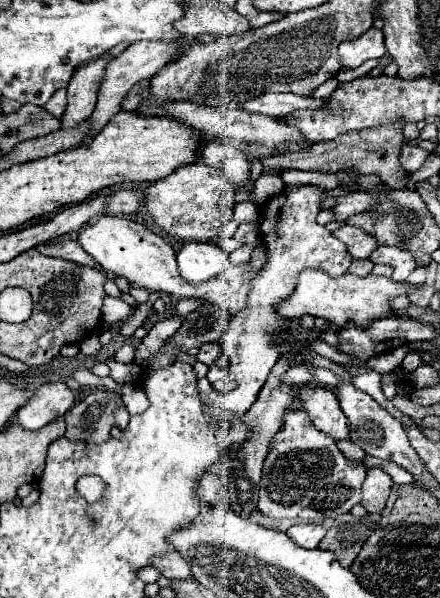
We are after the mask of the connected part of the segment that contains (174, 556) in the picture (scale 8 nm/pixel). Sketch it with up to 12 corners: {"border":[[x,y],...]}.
{"border":[[174,550],[152,564],[170,580],[190,578],[190,564]]}

